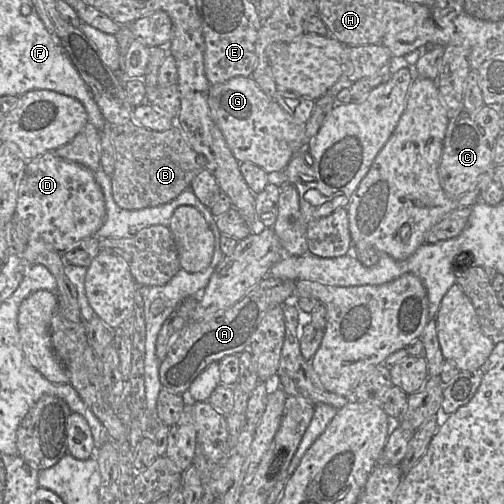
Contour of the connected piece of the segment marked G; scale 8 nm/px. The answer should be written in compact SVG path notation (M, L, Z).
M237 76L222 84L211 85L208 103L227 146L240 163L253 163L268 174L281 172L302 146L304 124L296 122L251 76Z

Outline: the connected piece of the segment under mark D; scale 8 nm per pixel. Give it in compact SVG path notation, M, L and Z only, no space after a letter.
M54 151L27 161L13 217L13 226L16 232L18 225L21 234L27 237L28 244L21 257L25 263L35 264L36 258L43 252L54 250L63 253L77 242L95 236L105 219L105 199L102 189L95 179L94 172L77 163L58 157Z

